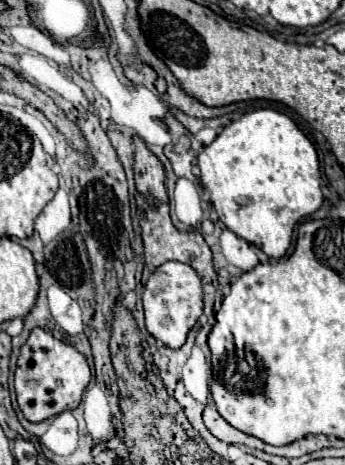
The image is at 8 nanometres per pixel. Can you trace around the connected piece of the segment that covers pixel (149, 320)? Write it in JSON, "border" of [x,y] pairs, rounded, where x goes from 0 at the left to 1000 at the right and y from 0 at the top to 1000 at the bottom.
{"border":[[[522,561],[470,566],[417,613],[417,673],[423,673],[423,708],[441,725],[464,729],[481,746],[516,751],[533,742],[545,712],[568,699],[586,673],[586,604],[574,587]]]}

